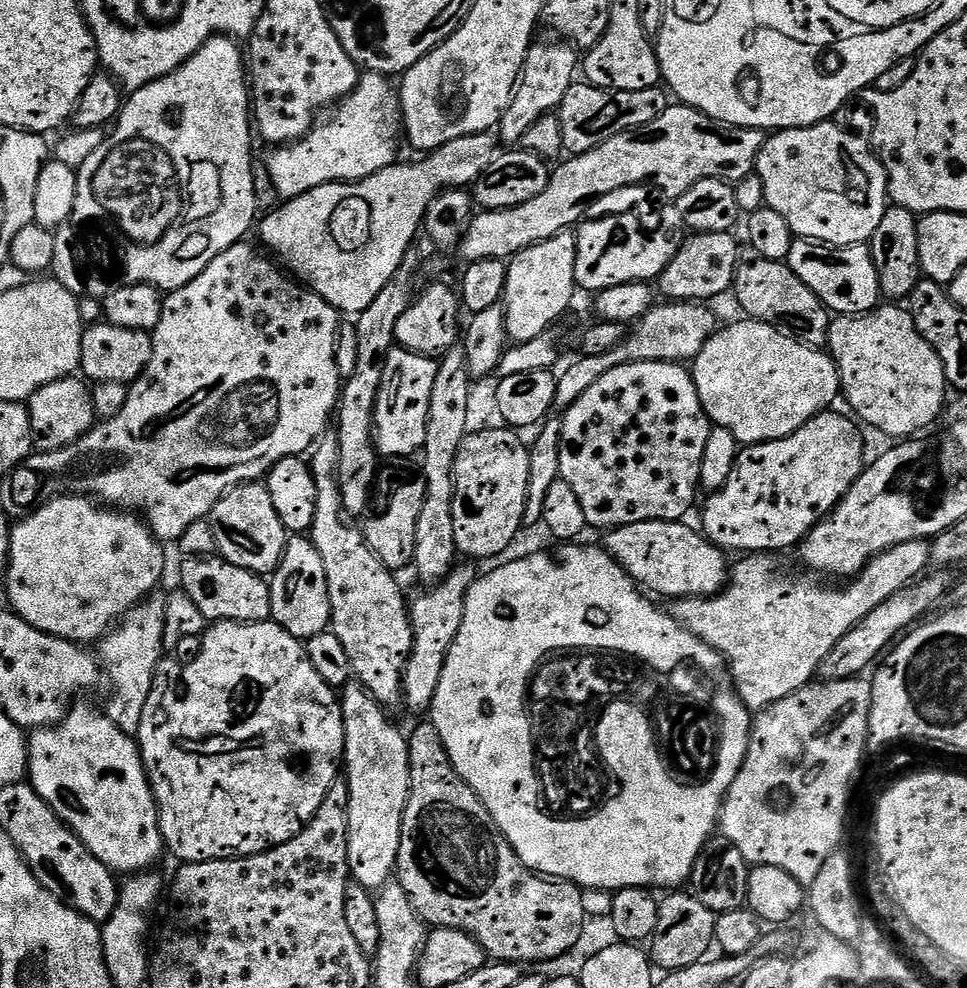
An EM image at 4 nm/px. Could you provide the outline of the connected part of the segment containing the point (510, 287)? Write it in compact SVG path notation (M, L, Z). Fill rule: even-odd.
M571 231L560 232L554 238L546 238L534 246L524 248L507 261L508 281L504 287L504 313L509 341L525 344L549 331L552 323L572 304L572 295L578 292L576 282L576 237Z

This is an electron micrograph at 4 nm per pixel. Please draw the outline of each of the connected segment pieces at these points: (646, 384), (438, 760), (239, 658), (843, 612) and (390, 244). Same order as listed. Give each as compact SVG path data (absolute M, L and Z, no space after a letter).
M651 360L650 362L638 362L637 364L623 364L610 374L602 374L582 398L578 398L563 413L560 429L562 430L562 446L560 447L560 479L566 481L578 494L578 502L582 502L582 510L586 513L588 528L604 528L611 530L621 528L627 524L638 522L650 522L651 520L675 520L685 519L684 515L692 508L696 500L696 492L701 491L700 475L702 474L702 454L706 454L706 442L710 438L714 425L709 420L702 402L698 398L696 384L692 381L692 373L683 363L669 362L666 360Z
M431 722L418 725L407 737L410 790L396 872L398 883L406 890L421 920L432 928L453 928L470 934L496 962L527 966L566 955L584 936L586 917L582 910L581 889L575 884L531 872L522 863L478 794L474 794L472 787L454 770L442 734L438 734Z
M273 619L254 622L253 624L217 620L205 631L199 644L200 649L197 650L196 657L189 664L180 665L176 660L161 659L160 665L156 667L154 682L150 686L150 698L146 698L146 706L142 710L142 722L138 733L140 756L144 760L144 770L148 773L148 785L152 787L152 797L156 799L156 807L160 810L160 833L164 839L165 849L169 853L172 851L177 856L177 861L186 864L201 864L207 860L235 860L237 856L257 856L260 852L267 852L269 848L276 848L279 844L290 842L290 838L298 835L316 817L318 806L322 806L322 798L326 798L326 790L330 790L330 786L338 778L339 772L336 771L341 771L344 759L344 719L342 718L342 710L340 709L337 693L329 684L322 682L322 677L318 674L318 670L314 670L314 666L310 662L307 647L298 637L291 636L281 624L277 624Z
M923 539L915 540L914 542L902 542L898 546L894 546L890 550L886 550L882 554L875 556L865 568L861 570L859 575L855 578L849 579L848 584L844 589L839 592L836 588L827 588L824 583L816 578L808 578L812 580L806 580L804 578L792 578L790 576L783 576L782 573L776 572L776 559L777 557L772 554L744 554L739 557L740 561L733 563L730 568L730 575L727 584L717 596L686 596L675 601L674 606L671 605L670 611L672 616L679 624L684 627L687 632L692 632L702 642L711 644L712 649L719 652L724 658L726 665L726 672L732 675L734 685L734 691L737 696L740 697L740 701L748 707L753 713L761 712L763 708L769 708L774 702L778 702L782 698L786 698L790 694L794 694L799 688L807 688L809 684L813 683L817 679L820 667L822 666L823 660L828 654L834 649L834 646L838 642L842 641L842 636L849 634L850 630L854 629L854 626L858 626L860 622L872 610L882 605L882 602L890 598L892 594L896 594L903 588L909 587L913 582L920 579L921 576L925 575L926 569L929 567L932 559L931 547Z
M479 132L478 134L466 134L466 138L454 138L454 142L446 142L446 146L437 148L435 152L429 152L417 164L403 164L397 162L378 170L378 174L370 174L364 180L355 182L341 182L338 184L327 184L326 186L318 186L314 190L310 190L301 196L295 196L292 200L281 203L281 208L276 208L268 217L261 219L258 224L258 232L260 228L260 240L269 248L269 253L277 252L282 259L288 263L287 271L291 273L297 281L303 282L313 292L323 298L330 306L334 306L336 311L341 314L359 314L362 310L366 310L366 306L370 306L370 302L374 302L374 298L378 298L378 294L382 294L382 286L386 286L386 282L390 282L396 277L398 266L402 262L402 258L413 247L412 239L416 236L416 231L421 231L424 217L428 214L428 207L434 202L434 198L445 190L464 190L469 186L475 185L478 178L482 178L482 174L486 174L490 170L490 166L496 160L498 153L501 151L502 144L492 132Z

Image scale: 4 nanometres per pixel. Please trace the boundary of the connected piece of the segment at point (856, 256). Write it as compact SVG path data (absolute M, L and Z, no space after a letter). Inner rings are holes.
M793 239L787 265L802 278L810 290L827 306L829 313L842 316L864 316L881 303L882 293L878 270L874 266L872 249L868 244L832 247L811 240Z

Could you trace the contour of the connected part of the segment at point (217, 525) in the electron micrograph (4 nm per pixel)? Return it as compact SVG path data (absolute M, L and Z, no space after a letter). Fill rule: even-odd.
M253 482L239 484L232 491L219 500L212 507L210 523L216 539L216 551L225 560L229 560L234 566L242 566L251 572L271 574L280 565L280 559L284 553L284 547L288 545L290 534L282 526L278 518L278 510L274 510L274 502L270 502L270 494L263 483Z

